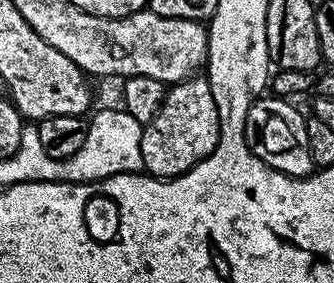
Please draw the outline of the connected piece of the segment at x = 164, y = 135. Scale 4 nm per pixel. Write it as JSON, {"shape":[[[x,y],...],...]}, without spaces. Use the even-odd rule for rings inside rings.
{"shape":[[[192,75],[185,81],[174,82],[164,92],[162,105],[153,115],[151,122],[144,125],[141,135],[143,169],[152,177],[162,177],[164,179],[180,177],[182,173],[204,161],[217,147],[218,142],[219,116],[217,115],[217,103],[213,103],[213,91],[209,87],[206,76]]]}

